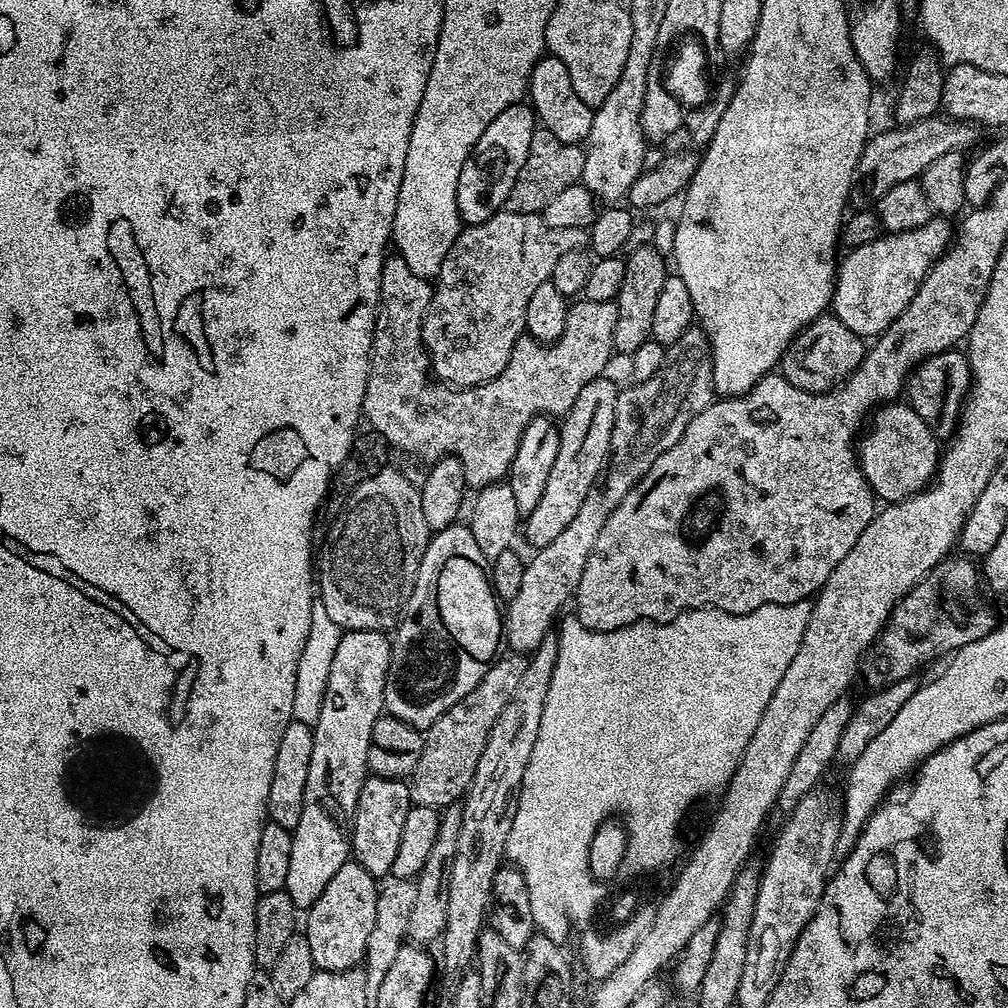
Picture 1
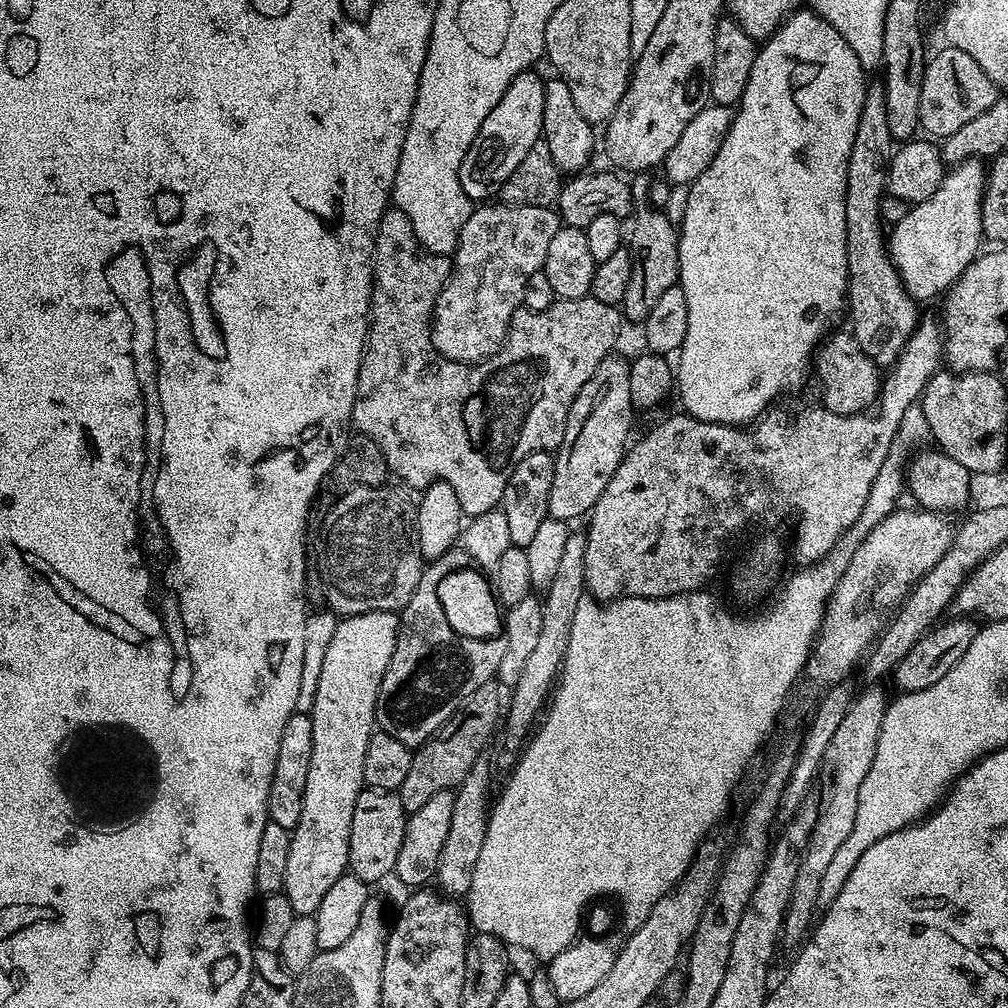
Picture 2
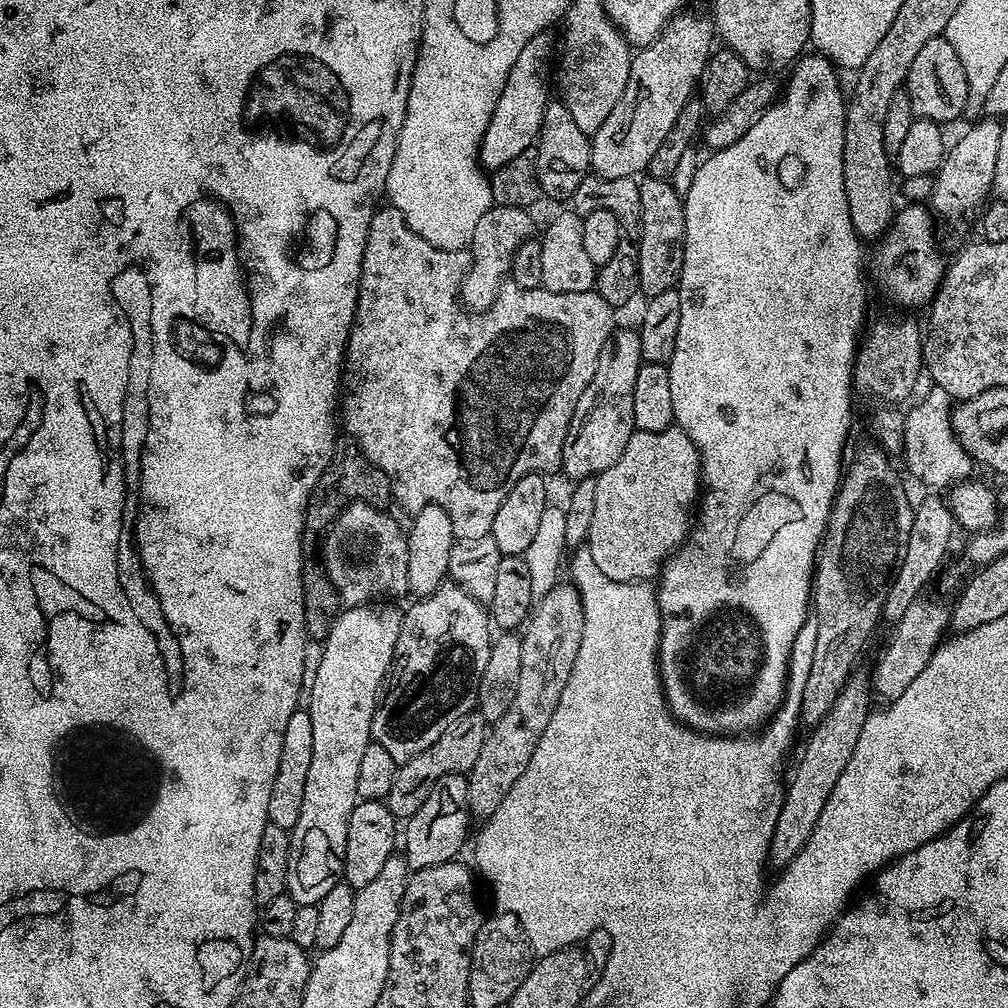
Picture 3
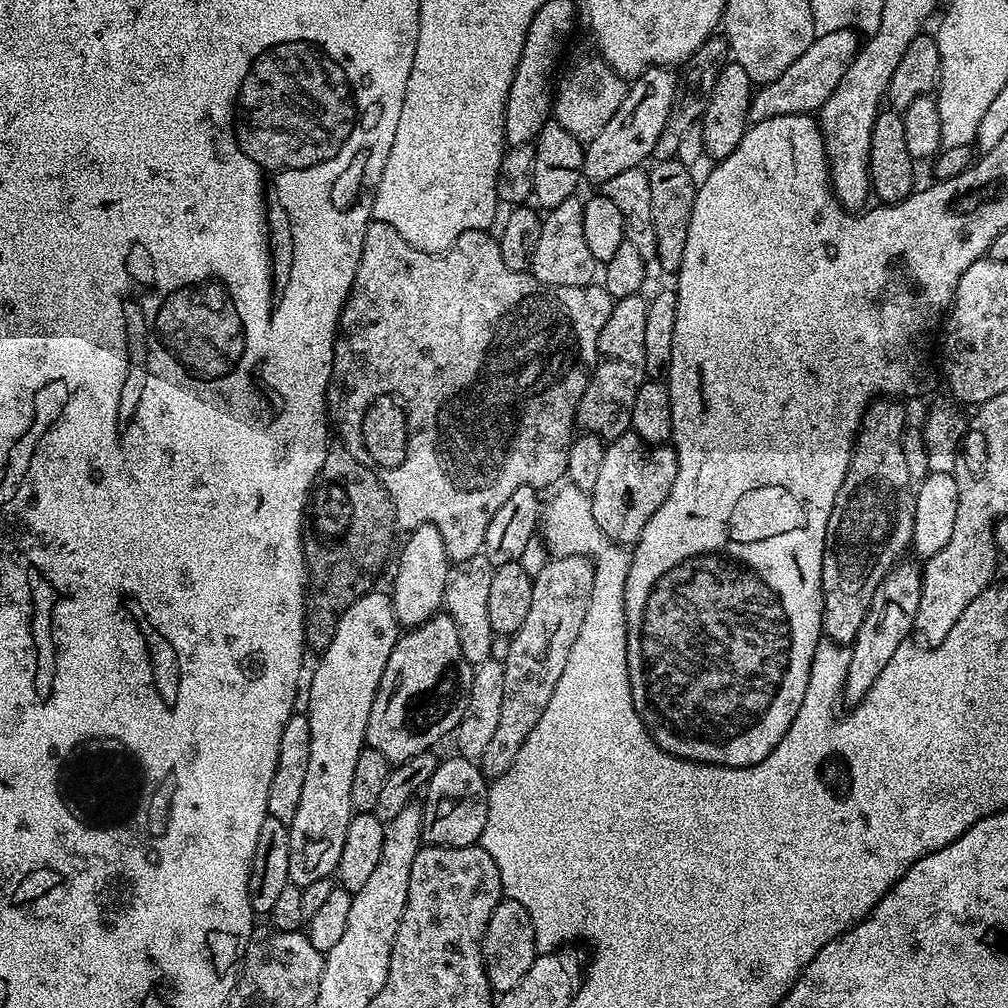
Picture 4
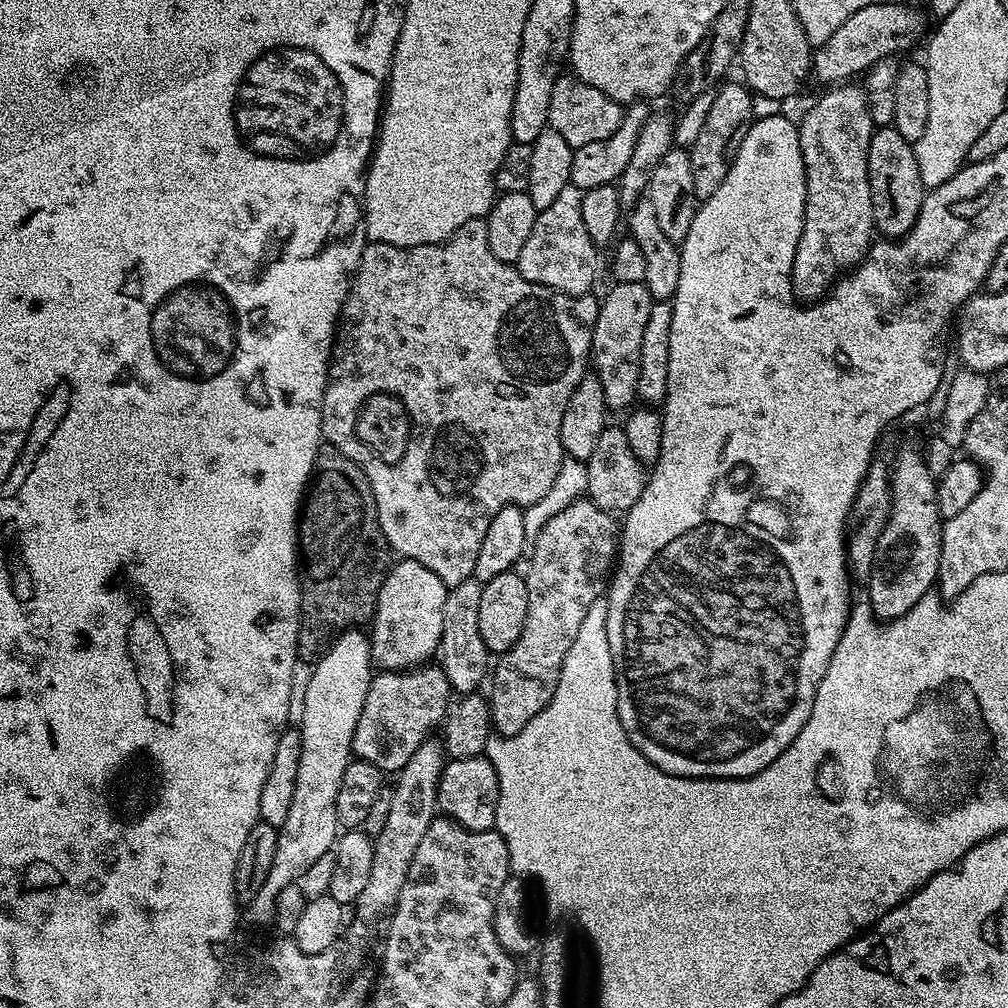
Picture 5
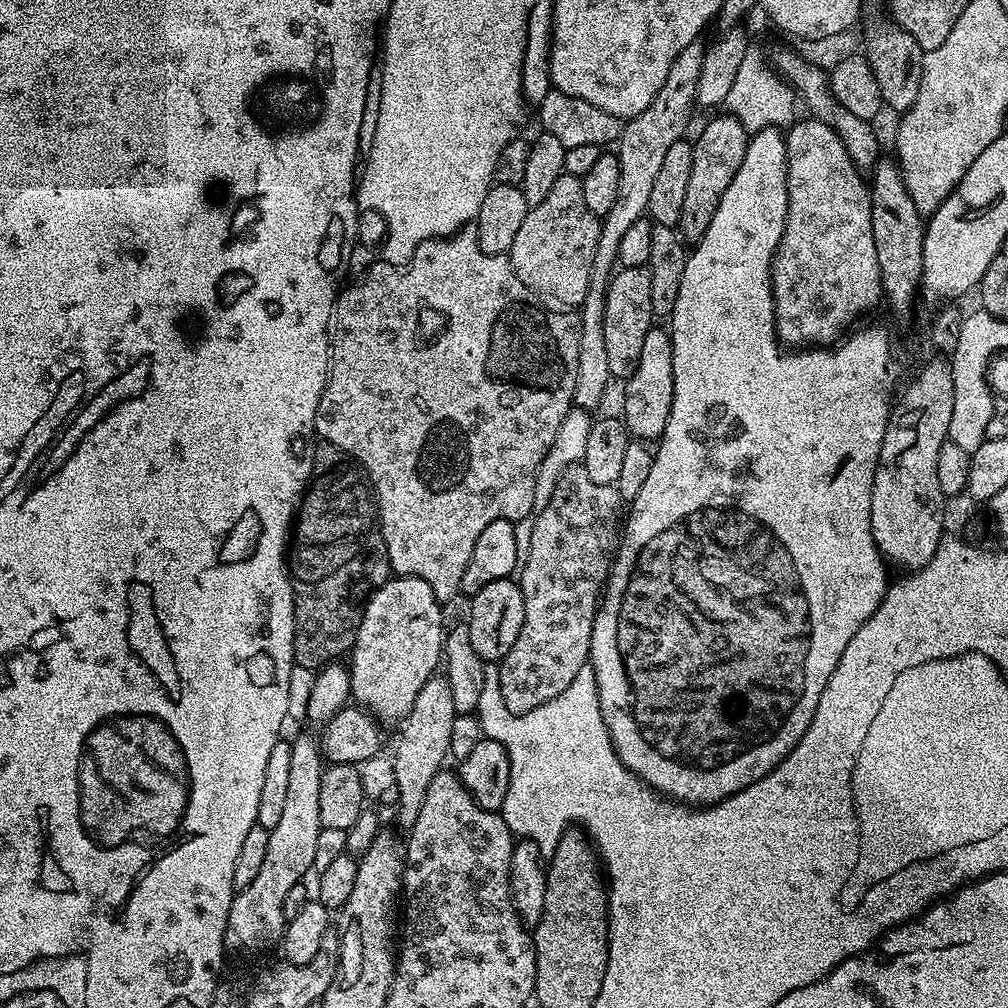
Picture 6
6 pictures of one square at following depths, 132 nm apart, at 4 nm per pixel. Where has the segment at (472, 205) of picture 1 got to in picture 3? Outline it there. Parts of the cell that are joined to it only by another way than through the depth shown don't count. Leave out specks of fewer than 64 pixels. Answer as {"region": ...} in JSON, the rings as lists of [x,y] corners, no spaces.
{"region":[[[545,30],[534,34],[522,46],[522,51],[518,53],[518,58],[514,61],[514,66],[510,70],[510,78],[506,78],[506,86],[502,86],[502,94],[498,98],[498,106],[494,106],[494,114],[490,118],[490,126],[486,126],[486,134],[480,143],[480,163],[485,169],[495,170],[506,166],[513,158],[518,158],[518,154],[529,151],[540,138],[540,127],[542,126],[542,114],[546,114],[546,106],[550,103],[548,96],[548,84],[550,88],[550,77],[554,72],[554,52],[552,47],[557,47],[558,40],[552,37],[551,31]]]}

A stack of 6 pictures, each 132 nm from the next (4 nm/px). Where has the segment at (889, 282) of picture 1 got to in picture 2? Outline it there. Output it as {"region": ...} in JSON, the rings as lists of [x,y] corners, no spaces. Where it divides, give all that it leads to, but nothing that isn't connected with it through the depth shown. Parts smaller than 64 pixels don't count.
{"region":[[[983,159],[963,160],[945,171],[943,182],[930,198],[926,198],[926,202],[911,205],[906,218],[891,225],[887,237],[888,255],[892,257],[892,265],[898,270],[904,288],[913,300],[923,302],[947,293],[966,266],[980,255],[985,243],[982,230],[985,179]]]}

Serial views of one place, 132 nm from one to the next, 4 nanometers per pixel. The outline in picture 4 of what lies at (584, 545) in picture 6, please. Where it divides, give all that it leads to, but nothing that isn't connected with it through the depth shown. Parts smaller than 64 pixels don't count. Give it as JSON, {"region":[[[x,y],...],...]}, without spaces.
{"region":[[[558,556],[547,562],[549,564],[540,573],[535,573],[526,622],[512,633],[507,641],[508,653],[502,656],[502,715],[498,718],[498,730],[494,730],[486,750],[478,757],[488,778],[510,770],[514,758],[518,758],[518,750],[522,750],[522,742],[526,742],[530,730],[538,726],[538,718],[542,718],[542,710],[546,710],[546,702],[550,702],[558,678],[562,678],[566,658],[570,658],[578,630],[582,630],[582,621],[586,619],[586,606],[596,573],[592,561],[584,556]]]}

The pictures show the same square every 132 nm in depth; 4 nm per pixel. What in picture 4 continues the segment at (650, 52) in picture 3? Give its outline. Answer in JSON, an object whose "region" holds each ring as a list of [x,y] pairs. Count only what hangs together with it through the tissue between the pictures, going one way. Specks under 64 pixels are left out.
{"region":[[[653,66],[635,77],[628,84],[626,98],[622,98],[622,106],[606,127],[598,133],[598,138],[587,141],[584,149],[583,179],[596,186],[603,186],[610,178],[622,174],[622,170],[641,167],[651,157],[654,144],[666,123],[670,104],[674,99],[677,73],[668,66]]]}

